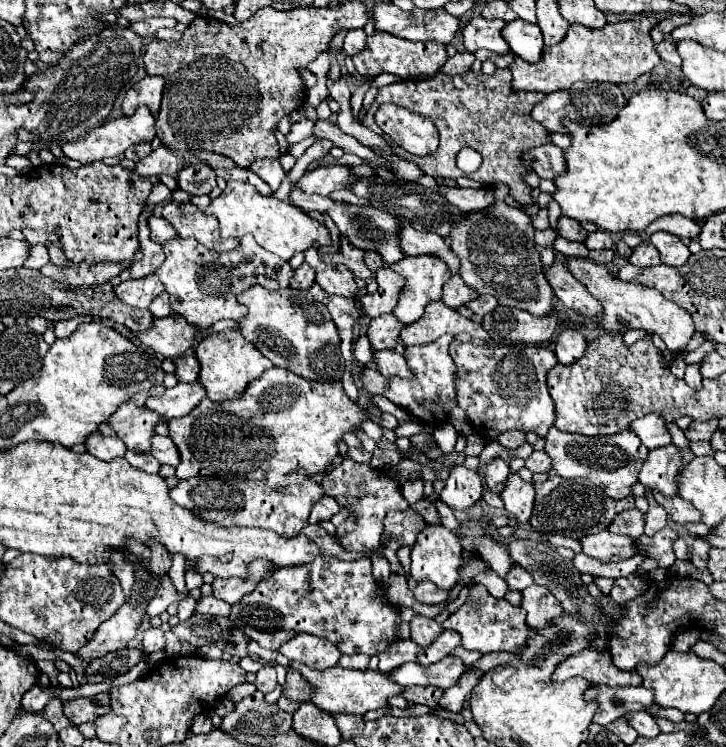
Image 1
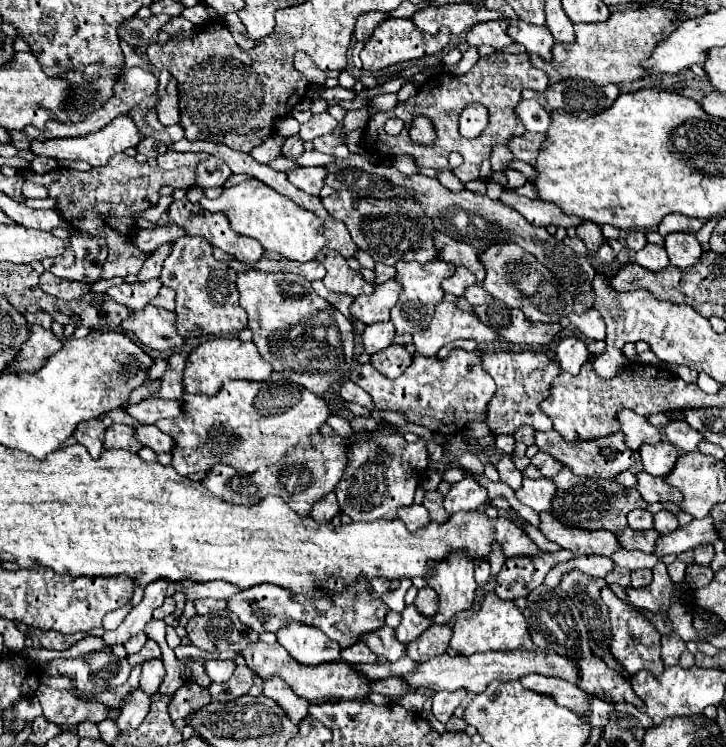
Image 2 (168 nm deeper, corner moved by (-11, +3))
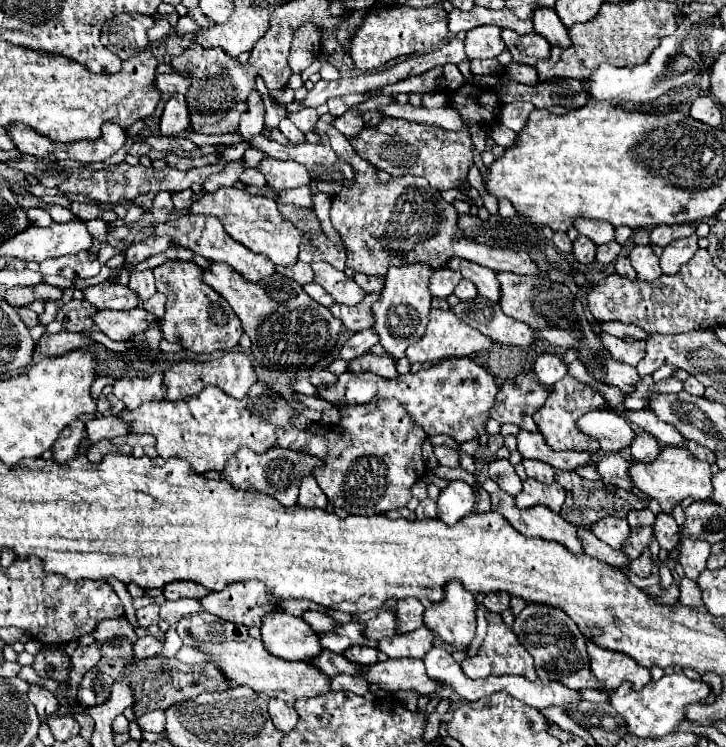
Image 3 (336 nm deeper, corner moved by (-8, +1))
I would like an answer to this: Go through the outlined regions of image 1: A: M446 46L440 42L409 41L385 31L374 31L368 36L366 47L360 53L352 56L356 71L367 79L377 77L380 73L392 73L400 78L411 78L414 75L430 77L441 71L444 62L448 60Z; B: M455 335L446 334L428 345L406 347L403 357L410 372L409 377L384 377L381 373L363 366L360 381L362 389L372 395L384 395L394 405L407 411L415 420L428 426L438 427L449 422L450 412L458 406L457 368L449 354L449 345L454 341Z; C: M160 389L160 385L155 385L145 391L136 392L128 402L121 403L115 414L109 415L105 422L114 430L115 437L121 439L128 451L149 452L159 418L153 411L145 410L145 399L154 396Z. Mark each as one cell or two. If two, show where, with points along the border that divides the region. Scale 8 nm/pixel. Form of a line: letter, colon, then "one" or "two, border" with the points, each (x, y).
A: one
B: one
C: one

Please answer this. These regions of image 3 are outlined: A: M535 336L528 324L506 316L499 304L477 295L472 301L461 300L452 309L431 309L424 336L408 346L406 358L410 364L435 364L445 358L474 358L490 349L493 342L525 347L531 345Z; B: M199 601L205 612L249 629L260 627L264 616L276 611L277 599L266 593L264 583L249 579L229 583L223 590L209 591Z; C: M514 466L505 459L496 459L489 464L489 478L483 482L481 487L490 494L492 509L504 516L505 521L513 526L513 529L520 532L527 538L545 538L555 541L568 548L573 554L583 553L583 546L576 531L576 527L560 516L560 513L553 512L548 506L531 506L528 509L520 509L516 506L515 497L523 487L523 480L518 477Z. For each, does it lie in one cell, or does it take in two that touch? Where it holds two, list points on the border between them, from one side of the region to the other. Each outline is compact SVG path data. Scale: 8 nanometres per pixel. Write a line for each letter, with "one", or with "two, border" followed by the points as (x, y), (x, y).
A: two, border (451, 309), (464, 322), (478, 329), (493, 341)
B: one
C: two, border (489, 478), (501, 489), (514, 497)

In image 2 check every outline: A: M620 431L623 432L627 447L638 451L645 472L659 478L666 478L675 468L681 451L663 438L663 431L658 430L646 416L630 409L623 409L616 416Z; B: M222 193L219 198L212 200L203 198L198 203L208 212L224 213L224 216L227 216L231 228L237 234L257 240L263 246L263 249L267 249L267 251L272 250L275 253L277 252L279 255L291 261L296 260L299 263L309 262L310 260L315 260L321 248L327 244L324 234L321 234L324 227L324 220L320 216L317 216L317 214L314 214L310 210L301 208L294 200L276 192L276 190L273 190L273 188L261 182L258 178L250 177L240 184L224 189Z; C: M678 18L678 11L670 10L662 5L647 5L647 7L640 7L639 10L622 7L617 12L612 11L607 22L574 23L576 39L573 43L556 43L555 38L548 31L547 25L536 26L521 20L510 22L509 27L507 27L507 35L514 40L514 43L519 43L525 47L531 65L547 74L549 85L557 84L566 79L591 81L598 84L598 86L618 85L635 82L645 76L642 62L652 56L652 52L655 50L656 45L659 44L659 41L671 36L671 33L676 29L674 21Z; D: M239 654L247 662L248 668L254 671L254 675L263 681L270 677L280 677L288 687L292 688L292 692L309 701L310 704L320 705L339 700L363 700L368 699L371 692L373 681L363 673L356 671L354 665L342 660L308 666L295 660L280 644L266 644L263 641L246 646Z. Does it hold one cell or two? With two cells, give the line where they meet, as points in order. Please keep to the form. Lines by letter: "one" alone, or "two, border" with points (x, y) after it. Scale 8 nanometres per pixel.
A: two, border (662, 437), (655, 444), (645, 443), (638, 451)
B: one
C: two, border (555, 42), (550, 50), (551, 58), (549, 60), (542, 59), (537, 54), (528, 53)
D: one

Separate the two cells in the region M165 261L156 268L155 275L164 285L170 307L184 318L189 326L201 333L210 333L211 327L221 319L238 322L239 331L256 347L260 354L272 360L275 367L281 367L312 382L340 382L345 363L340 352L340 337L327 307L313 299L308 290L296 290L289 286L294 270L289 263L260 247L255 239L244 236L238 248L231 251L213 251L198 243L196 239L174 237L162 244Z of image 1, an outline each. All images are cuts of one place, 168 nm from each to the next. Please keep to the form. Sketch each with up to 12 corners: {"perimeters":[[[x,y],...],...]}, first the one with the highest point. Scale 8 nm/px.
{"perimeters":[[[244,236],[213,251],[196,239],[162,244],[155,275],[170,307],[210,333],[240,322],[236,296],[287,289],[289,263]],[[254,285],[242,337],[273,366],[340,382],[345,359],[310,291]]]}

